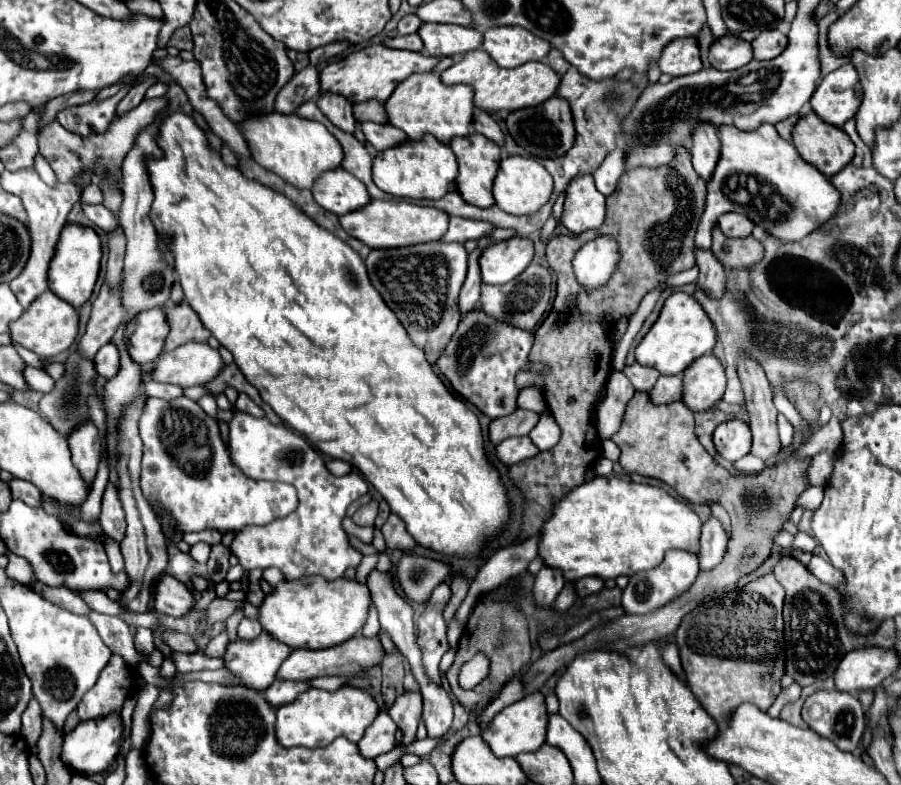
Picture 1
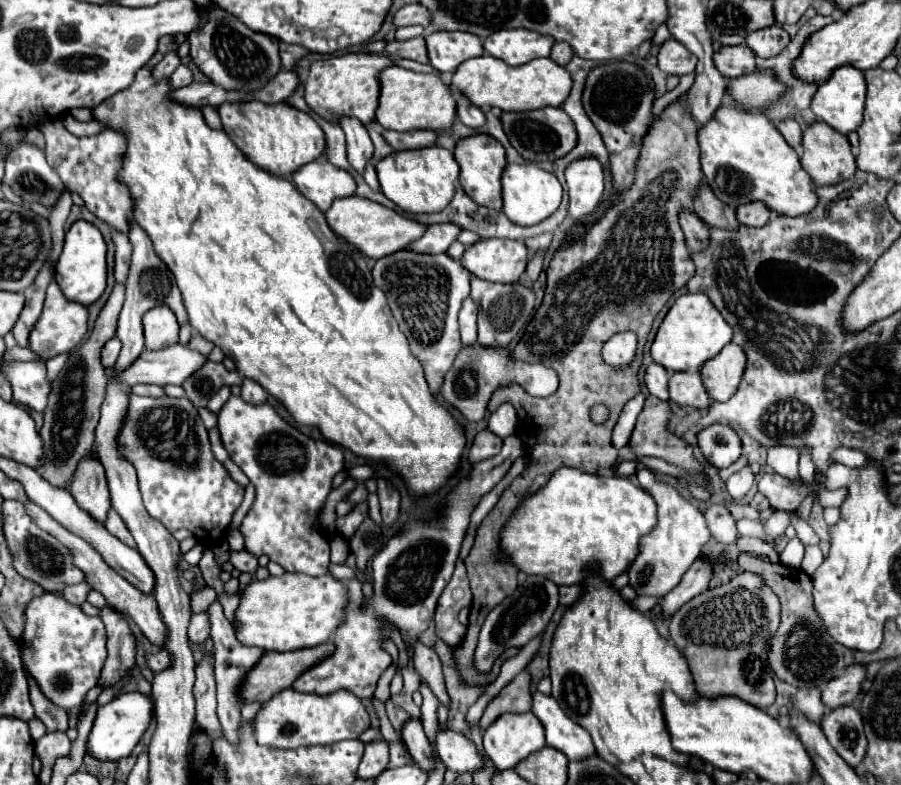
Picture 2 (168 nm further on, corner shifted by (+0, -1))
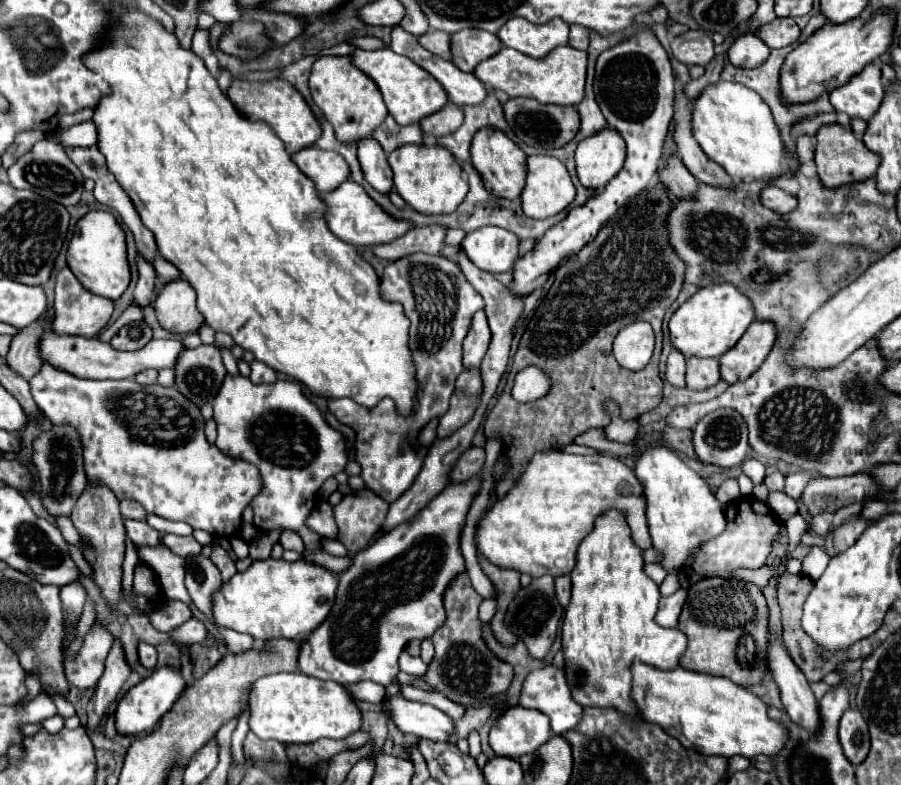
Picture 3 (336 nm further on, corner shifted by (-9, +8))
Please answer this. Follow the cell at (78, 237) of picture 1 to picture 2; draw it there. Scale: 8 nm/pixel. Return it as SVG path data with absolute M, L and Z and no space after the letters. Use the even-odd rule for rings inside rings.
M86 220L74 222L72 228L66 232L64 250L56 264L56 280L58 280L64 296L68 300L76 300L84 306L90 306L104 294L106 278L108 278L108 274L106 274L106 242L104 242L100 230Z

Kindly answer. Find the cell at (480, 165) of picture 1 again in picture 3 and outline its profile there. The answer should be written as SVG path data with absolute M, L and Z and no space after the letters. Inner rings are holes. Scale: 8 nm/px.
M483 127L471 141L471 163L481 175L485 189L495 197L515 199L521 195L521 185L525 185L525 161L527 155L501 129Z

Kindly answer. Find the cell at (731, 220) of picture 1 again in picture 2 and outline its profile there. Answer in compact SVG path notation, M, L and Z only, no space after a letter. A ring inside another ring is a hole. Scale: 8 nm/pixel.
M750 202L750 204L738 206L736 212L738 212L738 222L746 226L764 226L772 216L772 210L768 210L764 202Z

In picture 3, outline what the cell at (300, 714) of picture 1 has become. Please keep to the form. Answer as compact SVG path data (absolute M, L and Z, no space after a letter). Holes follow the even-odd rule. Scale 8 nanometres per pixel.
M275 673L261 677L253 685L249 701L249 727L259 739L289 743L313 743L323 737L345 739L361 729L363 713L347 687L335 681L319 681L303 673Z

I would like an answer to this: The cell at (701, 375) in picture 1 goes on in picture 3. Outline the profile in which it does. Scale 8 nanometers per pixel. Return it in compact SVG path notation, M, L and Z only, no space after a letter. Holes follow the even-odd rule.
M753 321L745 331L745 337L741 337L741 341L737 341L737 345L729 349L729 353L719 357L721 379L729 385L749 379L751 373L757 371L769 355L775 337L777 335L773 325L769 325L767 321Z

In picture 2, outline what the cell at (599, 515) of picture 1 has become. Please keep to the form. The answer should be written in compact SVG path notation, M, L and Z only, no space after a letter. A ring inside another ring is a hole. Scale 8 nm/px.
M562 466L536 494L508 518L500 534L500 552L524 574L544 576L554 584L580 584L584 568L600 562L604 578L622 574L638 554L640 536L656 526L656 502L622 476L598 476Z

